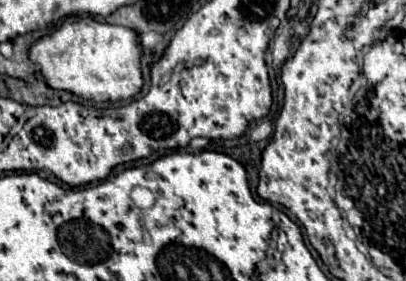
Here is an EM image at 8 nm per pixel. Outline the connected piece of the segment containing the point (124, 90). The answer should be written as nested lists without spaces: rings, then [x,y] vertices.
[[[68,16],[60,28],[42,36],[40,40],[30,44],[30,60],[40,68],[42,80],[56,90],[72,92],[80,98],[92,102],[106,102],[106,100],[122,100],[130,98],[142,88],[142,72],[140,72],[140,44],[136,42],[136,32],[124,26],[112,26],[92,20],[90,16]]]

